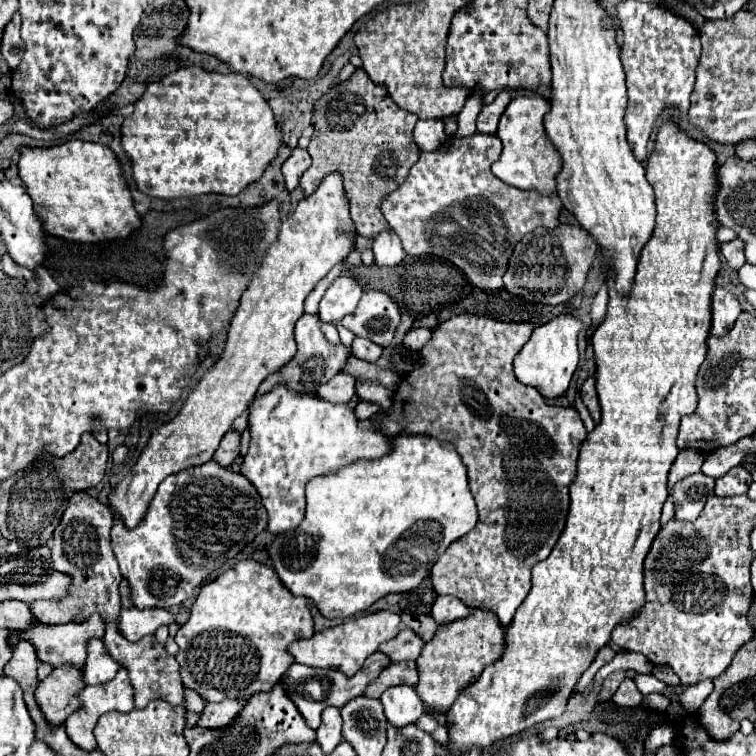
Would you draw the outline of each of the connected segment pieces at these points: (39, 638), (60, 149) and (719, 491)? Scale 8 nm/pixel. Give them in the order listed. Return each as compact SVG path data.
M92 617L86 623L66 623L66 625L38 625L30 627L24 633L12 635L10 645L18 639L32 641L38 659L52 665L74 665L82 667L86 659L86 641L96 637L100 639L104 633L104 623L100 617Z
M80 139L56 147L20 145L18 175L34 201L42 227L56 237L76 243L100 243L128 237L140 227L140 217L122 179L120 163L106 145Z
M734 467L728 475L724 475L724 477L720 477L720 479L716 479L716 495L718 497L732 497L732 495L744 495L746 491L748 491L748 487L750 487L750 483L752 483L752 475L746 471L746 479L740 479L738 477L738 473L740 473L740 469L742 467Z

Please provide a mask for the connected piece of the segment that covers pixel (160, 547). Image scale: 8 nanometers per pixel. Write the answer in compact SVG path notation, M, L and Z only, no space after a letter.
M210 459L208 463L194 465L166 477L152 499L148 515L144 515L138 527L128 529L120 515L116 513L110 535L112 551L120 563L120 573L130 581L134 605L138 609L150 607L168 609L174 605L182 605L190 595L194 595L212 571L216 571L228 559L236 557L266 527L268 517L256 487L248 483L248 479L242 473L232 471L230 467L222 467L220 463Z

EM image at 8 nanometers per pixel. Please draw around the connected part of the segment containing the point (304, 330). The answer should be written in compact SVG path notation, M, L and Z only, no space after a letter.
M306 313L306 315L302 315L302 317L298 319L298 323L296 323L296 345L298 345L296 357L294 357L290 363L286 363L286 365L280 369L280 373L268 377L268 379L260 385L258 395L270 391L270 389L278 383L280 377L284 377L286 383L288 383L294 391L316 391L322 383L330 381L330 379L340 371L340 367L344 367L344 361L348 359L348 349L342 345L340 337L338 337L336 325L320 321L318 315Z

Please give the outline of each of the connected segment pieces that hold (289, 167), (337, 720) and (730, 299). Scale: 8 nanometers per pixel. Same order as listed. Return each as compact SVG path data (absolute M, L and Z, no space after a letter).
M296 147L290 157L284 161L282 165L282 175L286 179L286 189L288 191L294 191L298 187L298 181L302 177L302 173L310 167L310 155L306 149L300 149Z
M328 707L322 711L322 725L316 729L318 743L322 751L328 755L342 741L342 717L336 707Z
M716 287L714 295L712 295L710 335L714 335L714 337L726 335L734 327L740 313L742 313L742 307L740 307L738 299L730 291L726 291L722 287Z

